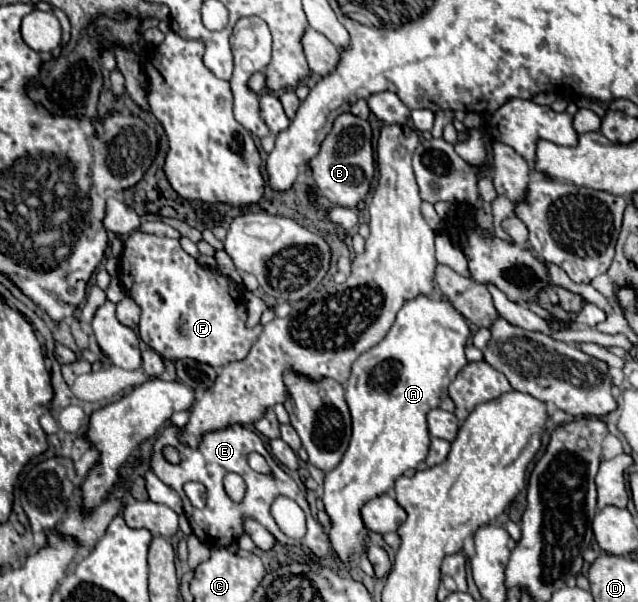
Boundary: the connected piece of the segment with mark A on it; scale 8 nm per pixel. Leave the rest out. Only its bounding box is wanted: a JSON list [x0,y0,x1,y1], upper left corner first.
[323,294,471,562]

